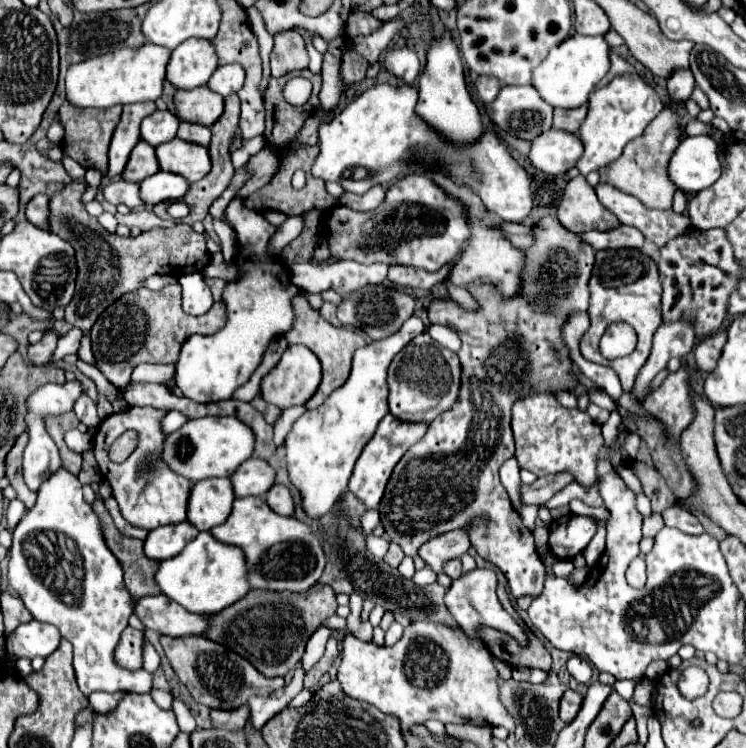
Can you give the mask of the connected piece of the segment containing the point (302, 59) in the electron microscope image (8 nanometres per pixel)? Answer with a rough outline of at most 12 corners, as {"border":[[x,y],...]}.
{"border":[[296,30],[274,34],[274,78],[308,68],[304,38]]}

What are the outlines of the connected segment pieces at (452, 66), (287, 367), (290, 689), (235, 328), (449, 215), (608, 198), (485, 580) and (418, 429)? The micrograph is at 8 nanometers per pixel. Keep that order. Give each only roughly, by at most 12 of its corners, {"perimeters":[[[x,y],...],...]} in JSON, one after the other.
{"perimeters":[[[430,44],[416,112],[456,144],[482,134],[460,50]],[[290,346],[262,380],[262,398],[302,406],[322,366],[306,346]],[[304,670],[268,696],[252,696],[250,724],[260,730],[302,690]],[[234,198],[238,280],[222,292],[226,326],[192,336],[176,384],[220,402],[248,382],[294,324],[288,266],[276,232]],[[426,174],[356,212],[332,256],[436,272],[470,238],[468,210]],[[608,184],[596,194],[658,248],[694,228],[686,214],[650,210]],[[474,568],[444,596],[446,608],[472,638],[476,626],[528,635],[502,608],[494,570]],[[386,414],[348,490],[376,508],[386,482],[428,424]]]}

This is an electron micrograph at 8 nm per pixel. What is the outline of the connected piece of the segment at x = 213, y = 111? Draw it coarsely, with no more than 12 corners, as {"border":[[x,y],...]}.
{"border":[[178,90],[174,104],[182,120],[212,126],[224,98],[208,90]]}

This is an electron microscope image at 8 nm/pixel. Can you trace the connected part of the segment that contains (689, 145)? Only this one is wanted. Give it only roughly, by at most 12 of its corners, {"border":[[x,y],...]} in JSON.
{"border":[[686,136],[668,174],[686,194],[722,174],[718,144]]}

